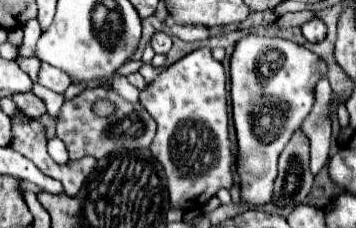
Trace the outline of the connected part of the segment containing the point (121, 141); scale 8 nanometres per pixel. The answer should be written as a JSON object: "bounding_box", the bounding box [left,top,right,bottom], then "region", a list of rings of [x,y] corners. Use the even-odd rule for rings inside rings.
{"bounding_box":[57,88,155,160],"region":[[[95,88],[81,92],[73,100],[65,100],[57,116],[57,136],[65,142],[71,160],[81,160],[83,156],[103,158],[115,148],[149,148],[155,136],[155,120],[147,114],[147,110],[139,102],[131,104],[123,100],[115,90]],[[97,98],[109,98],[111,102],[115,102],[117,112],[109,118],[99,118],[93,112],[93,102]]]}

